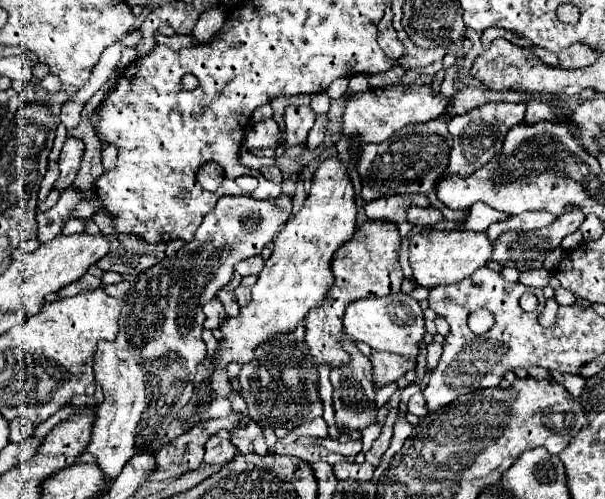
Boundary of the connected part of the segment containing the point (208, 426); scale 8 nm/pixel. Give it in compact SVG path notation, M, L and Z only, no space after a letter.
M233 411L217 419L205 419L177 439L159 447L155 453L155 469L151 469L147 481L169 481L171 477L181 477L183 473L197 469L203 461L203 447L207 439L219 429L227 429L229 433L239 431L241 419L241 411Z

